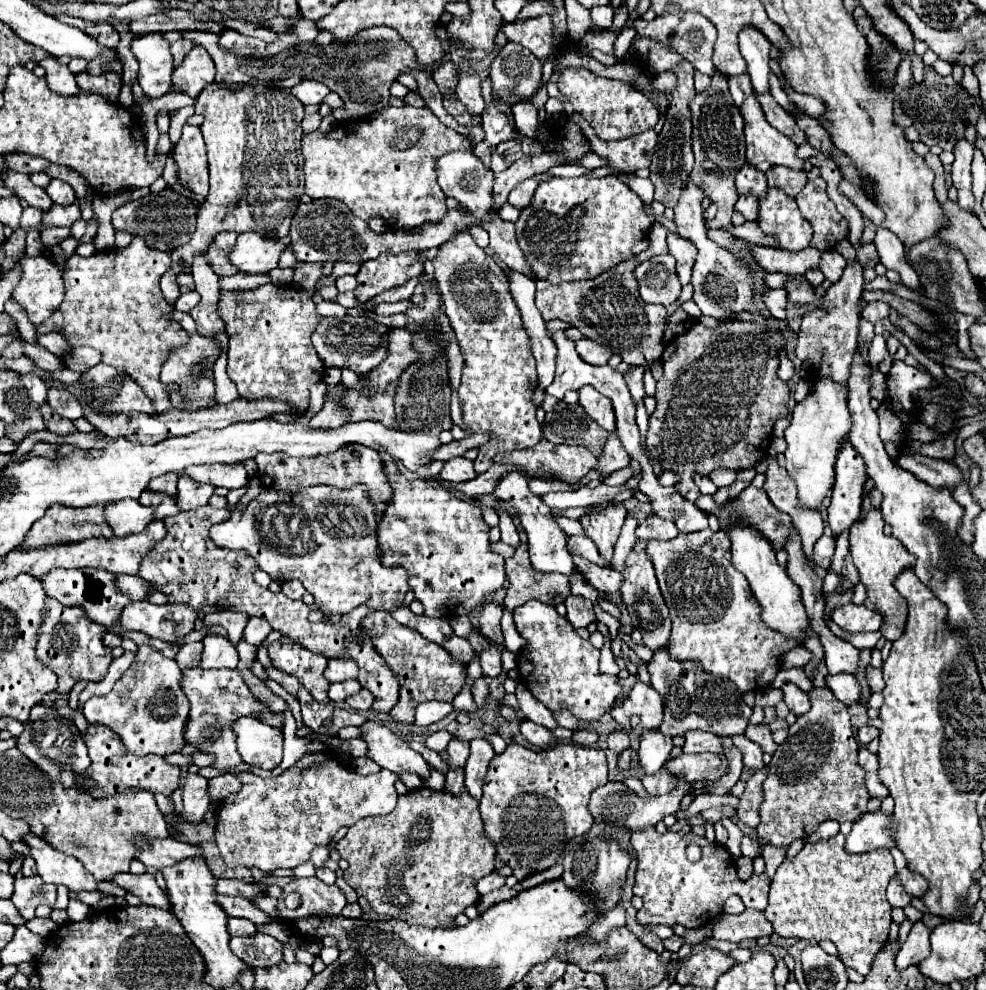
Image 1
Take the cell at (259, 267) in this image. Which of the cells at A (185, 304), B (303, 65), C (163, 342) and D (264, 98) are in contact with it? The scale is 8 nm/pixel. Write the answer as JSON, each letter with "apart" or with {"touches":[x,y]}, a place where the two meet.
{"A":"apart","B":"apart","C":"apart","D":{"touches":[262,236]}}

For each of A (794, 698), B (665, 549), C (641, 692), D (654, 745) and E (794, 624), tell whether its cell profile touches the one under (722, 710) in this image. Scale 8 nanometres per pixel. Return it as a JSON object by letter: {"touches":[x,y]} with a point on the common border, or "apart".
{"A":"apart","B":{"touches":[703,670]},"C":{"touches":[662,703]},"D":{"touches":[664,734]},"E":"apart"}

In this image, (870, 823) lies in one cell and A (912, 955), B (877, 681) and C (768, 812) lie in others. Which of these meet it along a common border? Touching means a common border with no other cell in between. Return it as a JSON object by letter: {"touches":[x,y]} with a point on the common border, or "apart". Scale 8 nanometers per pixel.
{"A":"apart","B":"apart","C":{"touches":[860,817]}}

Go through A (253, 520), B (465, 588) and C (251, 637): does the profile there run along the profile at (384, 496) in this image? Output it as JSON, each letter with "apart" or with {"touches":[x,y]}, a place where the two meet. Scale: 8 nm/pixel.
{"A":{"touches":[332,487]},"B":{"touches":[390,487]},"C":"apart"}

